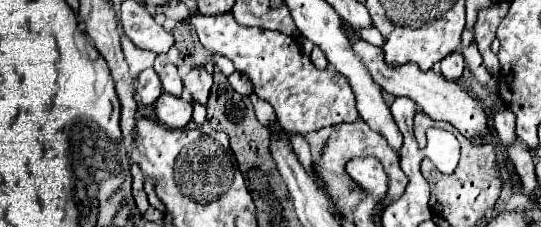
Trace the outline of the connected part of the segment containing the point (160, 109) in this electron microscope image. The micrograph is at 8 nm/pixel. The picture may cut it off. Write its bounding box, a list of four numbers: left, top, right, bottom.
[155,92,191,128]

